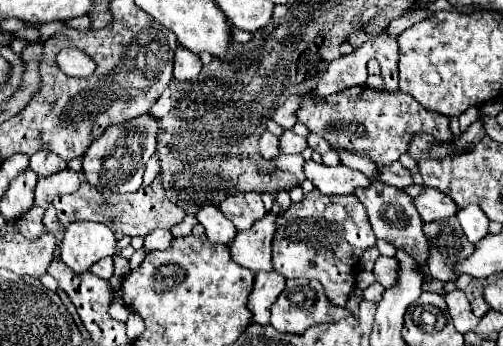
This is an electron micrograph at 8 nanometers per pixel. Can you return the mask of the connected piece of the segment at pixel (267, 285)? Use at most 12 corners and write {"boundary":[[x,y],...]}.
{"boundary":[[277,271],[255,275],[247,303],[253,323],[269,325],[269,307],[285,287]]}

